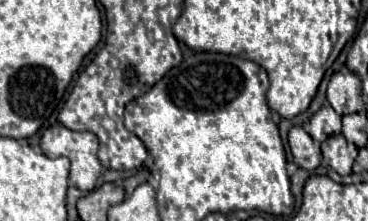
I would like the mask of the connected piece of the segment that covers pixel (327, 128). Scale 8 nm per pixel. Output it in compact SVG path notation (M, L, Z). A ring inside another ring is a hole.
M325 103L309 121L309 135L315 141L325 141L331 135L341 133L341 115L333 111L329 103Z

